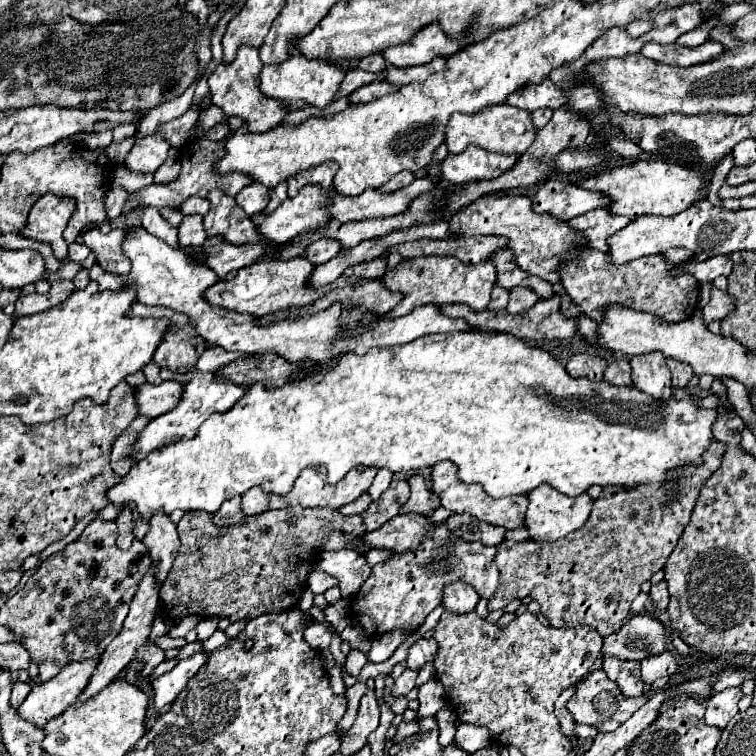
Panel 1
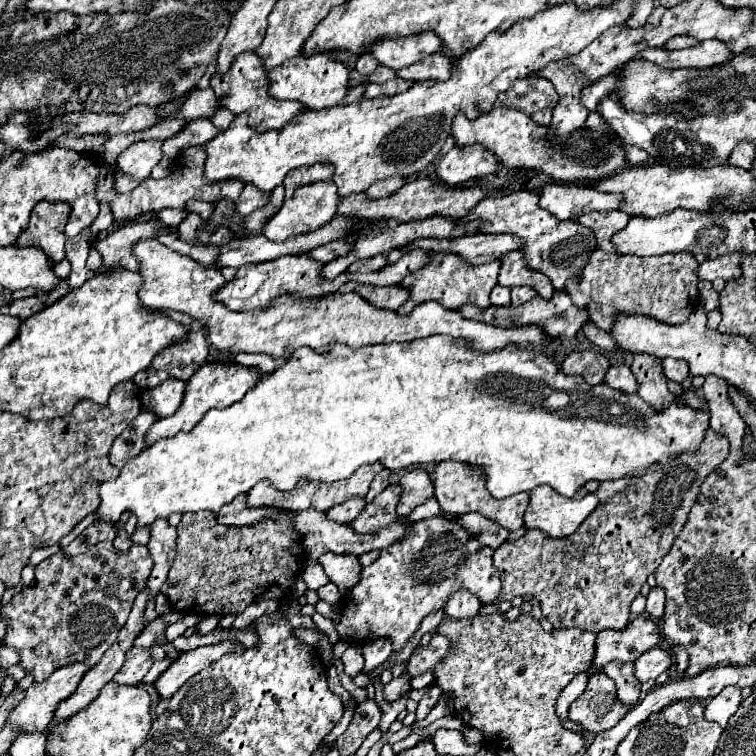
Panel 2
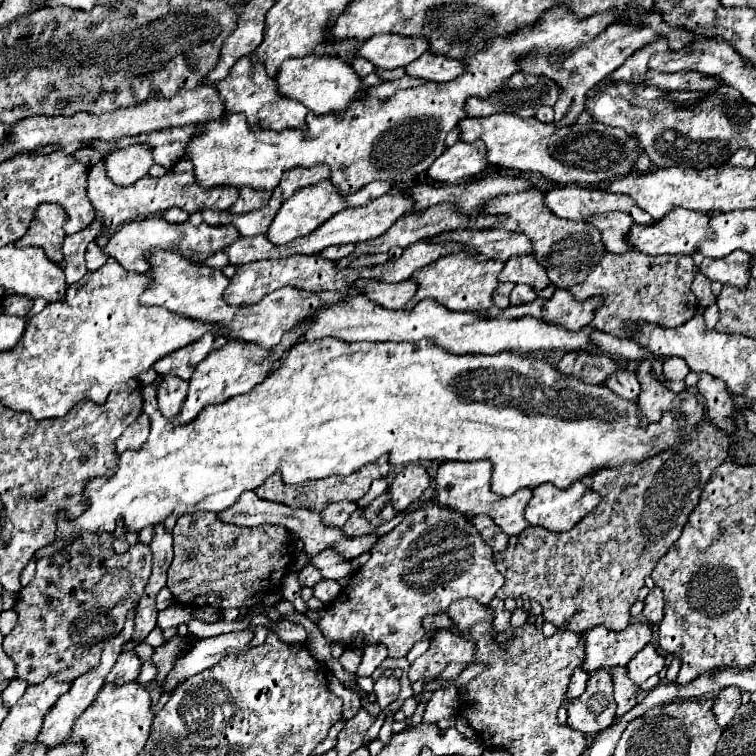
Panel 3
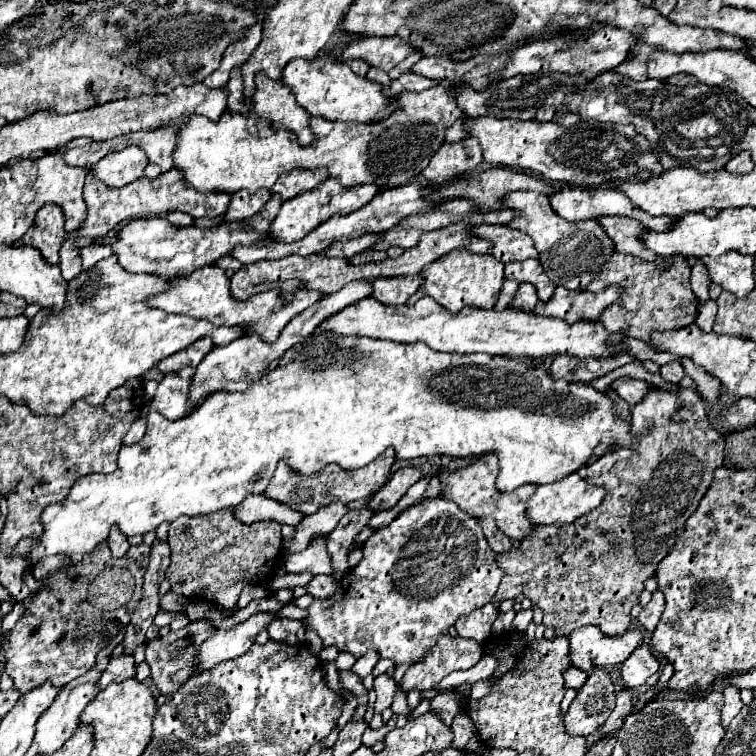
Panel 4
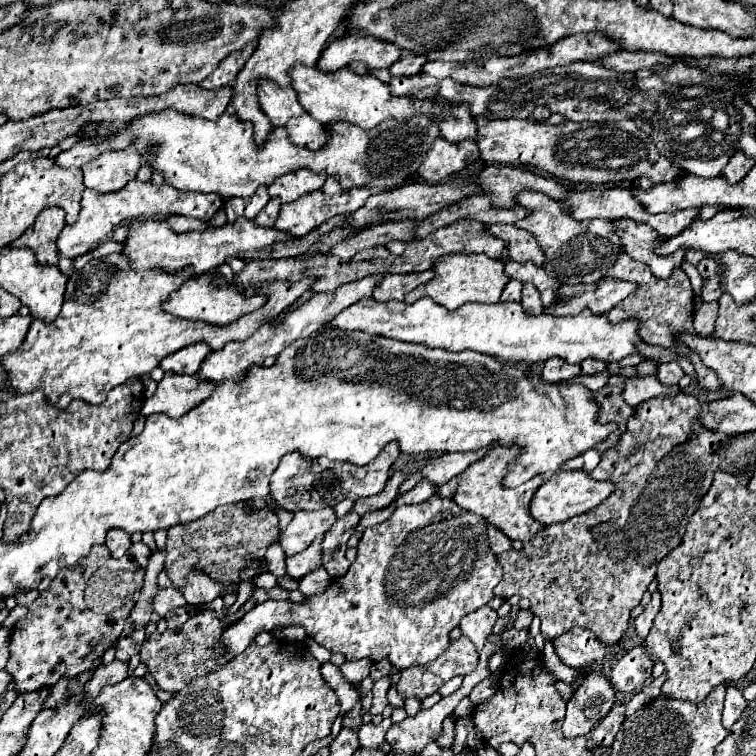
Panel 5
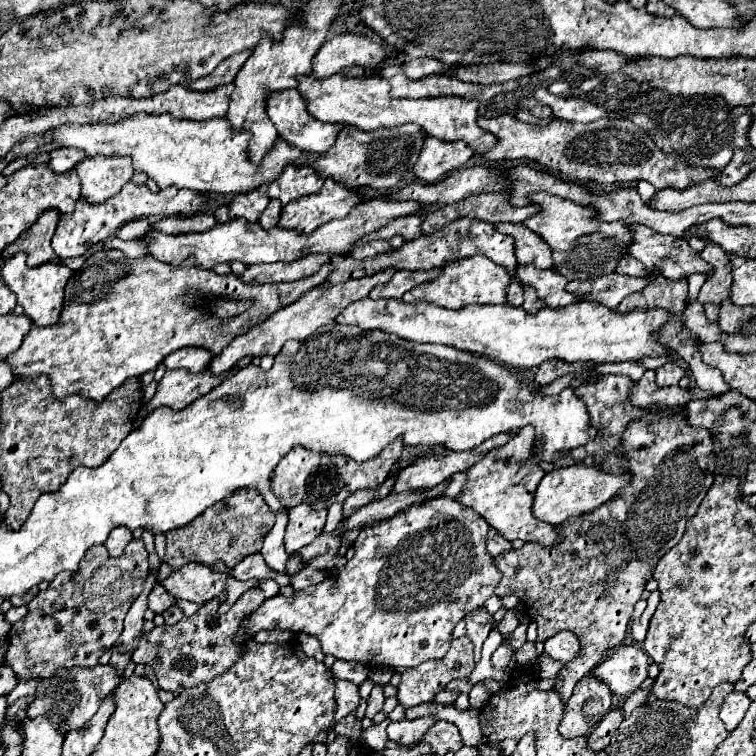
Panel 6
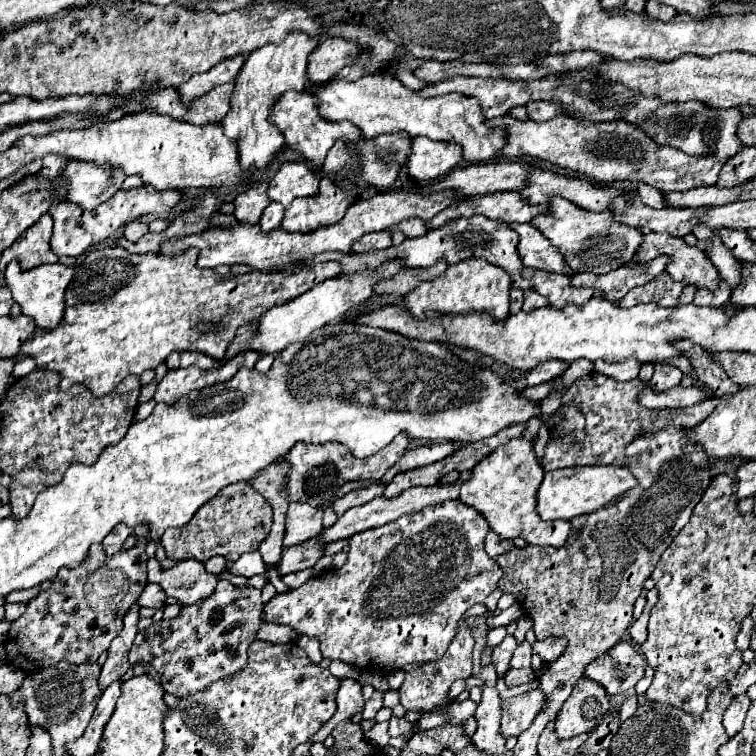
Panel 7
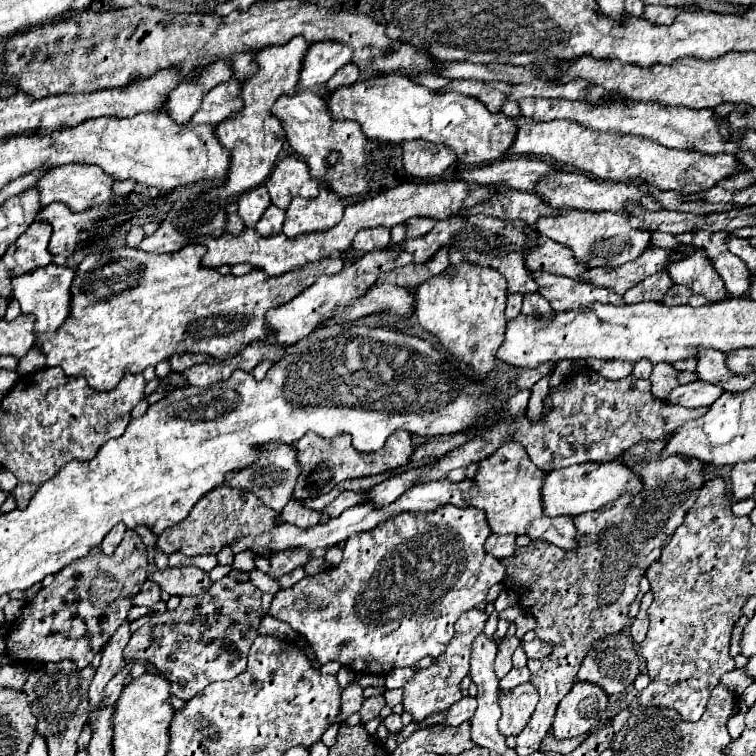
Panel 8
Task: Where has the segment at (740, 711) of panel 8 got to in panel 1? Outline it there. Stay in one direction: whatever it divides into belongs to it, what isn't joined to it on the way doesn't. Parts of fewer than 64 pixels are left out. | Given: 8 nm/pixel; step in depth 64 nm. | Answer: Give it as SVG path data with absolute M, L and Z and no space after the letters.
M726 688L714 696L708 698L706 702L706 724L724 728L728 720L738 712L738 700L742 698L740 688Z

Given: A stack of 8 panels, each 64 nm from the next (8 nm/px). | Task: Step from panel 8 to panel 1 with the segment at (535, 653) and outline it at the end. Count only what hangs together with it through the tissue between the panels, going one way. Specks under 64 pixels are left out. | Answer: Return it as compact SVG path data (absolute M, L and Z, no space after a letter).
M646 612L632 616L618 632L612 632L602 642L602 658L616 656L620 660L642 660L664 650L664 624Z

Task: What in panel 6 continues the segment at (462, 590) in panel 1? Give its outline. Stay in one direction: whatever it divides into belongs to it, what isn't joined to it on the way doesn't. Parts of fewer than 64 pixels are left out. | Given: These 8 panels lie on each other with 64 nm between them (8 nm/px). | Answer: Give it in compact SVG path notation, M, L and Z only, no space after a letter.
M486 608L470 612L466 618L466 634L474 642L474 660L480 660L480 648L492 630L492 614Z

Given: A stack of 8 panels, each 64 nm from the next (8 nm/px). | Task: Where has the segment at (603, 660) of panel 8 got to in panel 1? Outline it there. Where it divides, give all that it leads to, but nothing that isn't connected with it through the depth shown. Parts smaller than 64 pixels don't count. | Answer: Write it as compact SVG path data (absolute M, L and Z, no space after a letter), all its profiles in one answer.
M662 652L660 656L650 656L640 662L640 672L642 672L642 682L652 684L656 678L662 676L672 676L678 670L678 662L672 652Z

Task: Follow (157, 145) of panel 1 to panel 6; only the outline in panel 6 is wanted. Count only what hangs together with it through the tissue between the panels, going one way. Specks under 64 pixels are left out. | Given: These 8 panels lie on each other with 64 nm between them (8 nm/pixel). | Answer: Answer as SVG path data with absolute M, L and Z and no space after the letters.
M96 156L78 162L72 168L80 178L80 198L88 204L100 204L120 192L120 188L132 178L132 162L122 156Z

